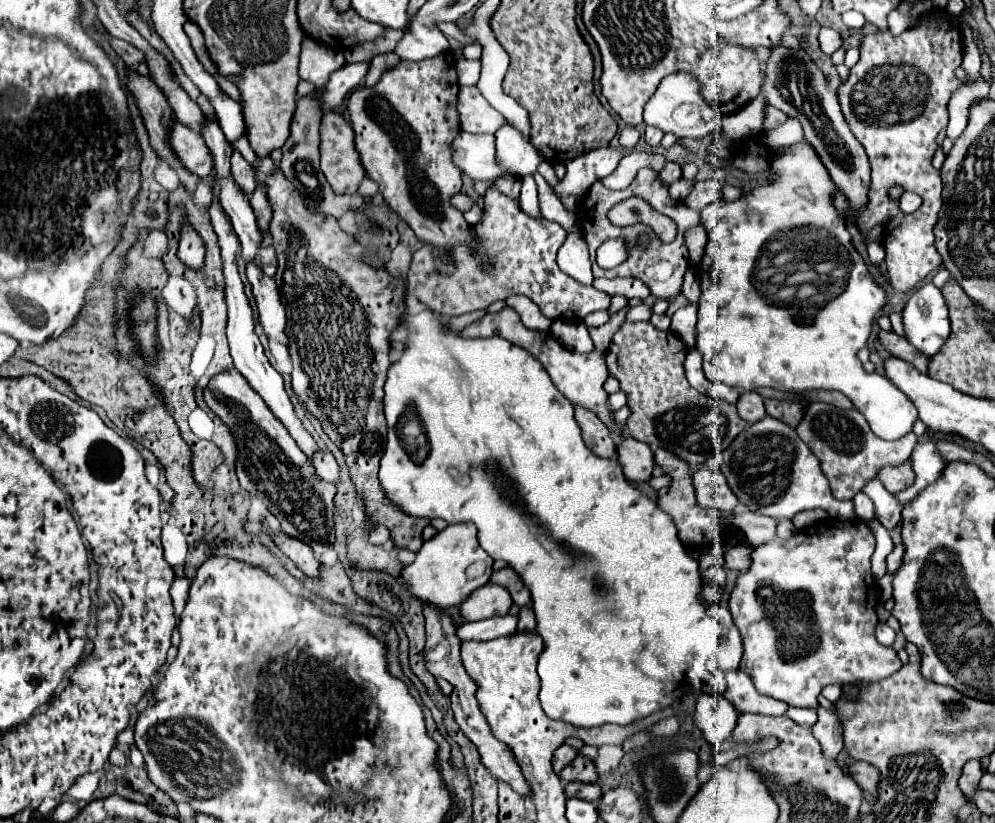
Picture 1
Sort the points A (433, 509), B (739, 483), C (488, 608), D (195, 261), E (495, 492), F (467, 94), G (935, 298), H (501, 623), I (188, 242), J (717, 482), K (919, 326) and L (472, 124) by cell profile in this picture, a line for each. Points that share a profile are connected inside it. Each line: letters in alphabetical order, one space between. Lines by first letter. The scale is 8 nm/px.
A E
B
C
D I
F L
G K
H
J

